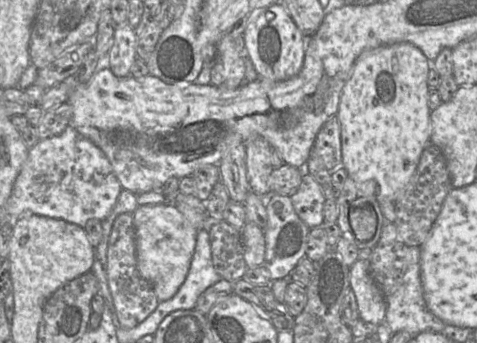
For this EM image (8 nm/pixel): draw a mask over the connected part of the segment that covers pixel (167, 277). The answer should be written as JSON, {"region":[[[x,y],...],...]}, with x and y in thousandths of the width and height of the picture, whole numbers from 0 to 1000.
{"region":[[[352,595],[289,601],[279,621],[279,653],[291,796],[319,834],[333,880],[354,875],[390,813],[415,671]]]}

